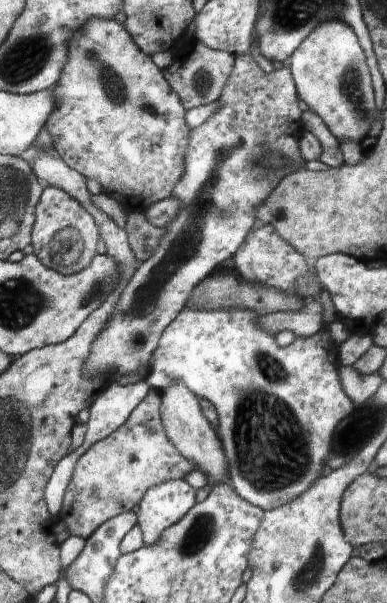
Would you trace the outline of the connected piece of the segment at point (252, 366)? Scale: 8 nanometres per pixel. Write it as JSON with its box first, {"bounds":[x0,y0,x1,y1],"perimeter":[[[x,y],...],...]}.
{"bounds":[44,306,356,519],"perimeter":[[[186,306],[179,316],[167,326],[159,346],[149,365],[148,376],[135,383],[118,385],[112,383],[101,392],[90,406],[90,416],[83,443],[70,451],[56,465],[44,487],[45,501],[51,518],[58,519],[63,496],[71,483],[75,464],[95,443],[111,435],[121,427],[132,410],[143,401],[152,388],[161,393],[176,381],[182,381],[198,397],[204,416],[216,428],[228,467],[228,481],[236,493],[263,511],[277,509],[306,493],[324,474],[326,458],[332,450],[332,434],[342,418],[356,408],[356,404],[344,393],[340,384],[337,356],[338,345],[331,341],[327,328],[309,337],[296,337],[288,346],[276,343],[276,335],[261,329],[260,314],[250,309],[206,310]]]}

